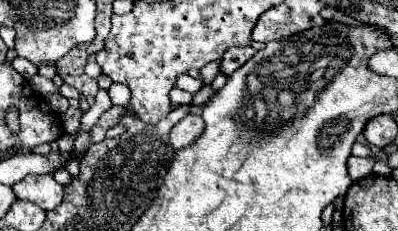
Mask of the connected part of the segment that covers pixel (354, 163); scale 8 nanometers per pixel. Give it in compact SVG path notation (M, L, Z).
M350 157L348 159L348 173L350 173L350 179L352 181L358 181L358 179L364 179L372 173L372 165L374 165L374 159L372 157Z

